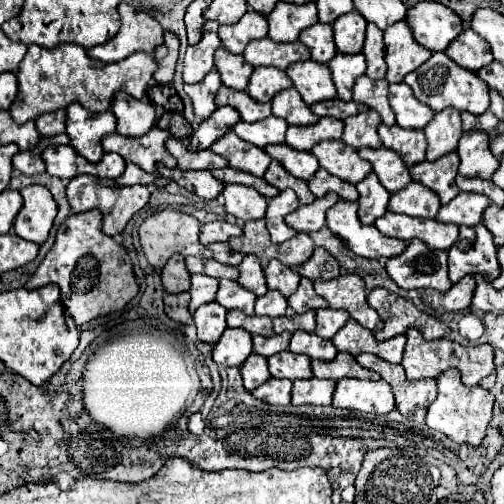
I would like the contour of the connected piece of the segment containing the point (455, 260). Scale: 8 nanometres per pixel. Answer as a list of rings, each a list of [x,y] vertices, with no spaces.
[[[483,224],[473,228],[459,226],[457,240],[469,240],[471,246],[467,250],[461,250],[457,244],[449,248],[447,262],[451,282],[455,284],[467,274],[481,274],[487,282],[493,282],[499,276],[499,262],[491,232]]]

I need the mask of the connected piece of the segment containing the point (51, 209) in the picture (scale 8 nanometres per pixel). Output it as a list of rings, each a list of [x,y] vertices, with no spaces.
[[[27,186],[21,190],[23,208],[15,218],[13,230],[23,240],[43,244],[57,216],[57,202],[45,186]]]

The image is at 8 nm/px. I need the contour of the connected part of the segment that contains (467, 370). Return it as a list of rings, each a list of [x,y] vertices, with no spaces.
[[[415,328],[405,332],[407,336],[407,344],[405,344],[405,354],[403,354],[403,368],[409,380],[421,380],[421,378],[437,378],[441,372],[449,370],[449,368],[457,368],[461,372],[461,380],[465,386],[477,386],[485,376],[489,376],[495,366],[493,366],[493,358],[495,358],[495,348],[489,344],[481,344],[481,346],[461,346],[449,338],[441,338],[441,340],[431,340],[427,342]]]

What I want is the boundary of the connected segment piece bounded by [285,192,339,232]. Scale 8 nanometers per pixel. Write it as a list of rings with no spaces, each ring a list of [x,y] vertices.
[[[329,192],[327,196],[321,196],[321,198],[315,198],[315,202],[311,204],[303,204],[299,206],[297,210],[289,212],[285,216],[285,222],[295,228],[297,232],[315,232],[315,230],[321,230],[325,226],[325,212],[337,202],[339,198]]]

